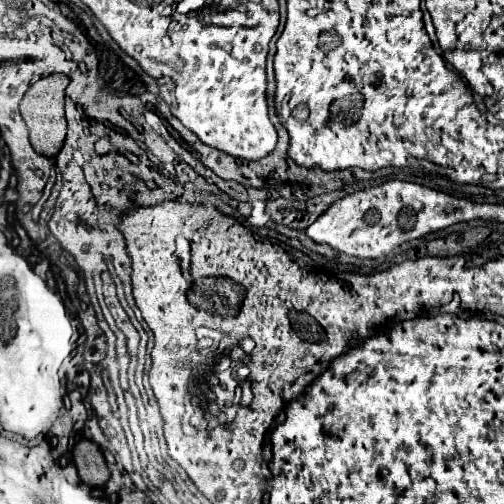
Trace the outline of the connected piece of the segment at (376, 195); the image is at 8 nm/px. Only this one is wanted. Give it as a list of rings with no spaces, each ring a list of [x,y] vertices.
[[[391,180],[375,188],[353,192],[343,200],[331,204],[329,210],[323,212],[305,232],[311,240],[327,244],[337,252],[375,260],[389,256],[405,242],[425,238],[427,234],[433,234],[451,224],[457,224],[459,220],[465,220],[465,210],[473,210],[473,220],[493,220],[493,214],[487,212],[487,206],[477,206],[469,200],[459,200],[421,184]]]

